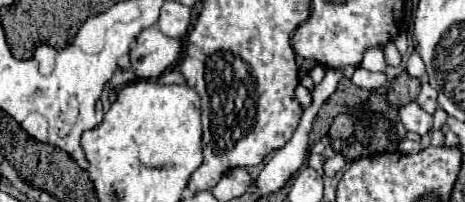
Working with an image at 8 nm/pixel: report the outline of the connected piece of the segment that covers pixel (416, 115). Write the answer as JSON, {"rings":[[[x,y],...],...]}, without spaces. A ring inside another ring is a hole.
{"rings":[[[408,103],[408,105],[400,107],[400,121],[404,123],[406,131],[426,135],[428,131],[432,131],[434,117],[430,113],[426,113],[418,103]]]}

